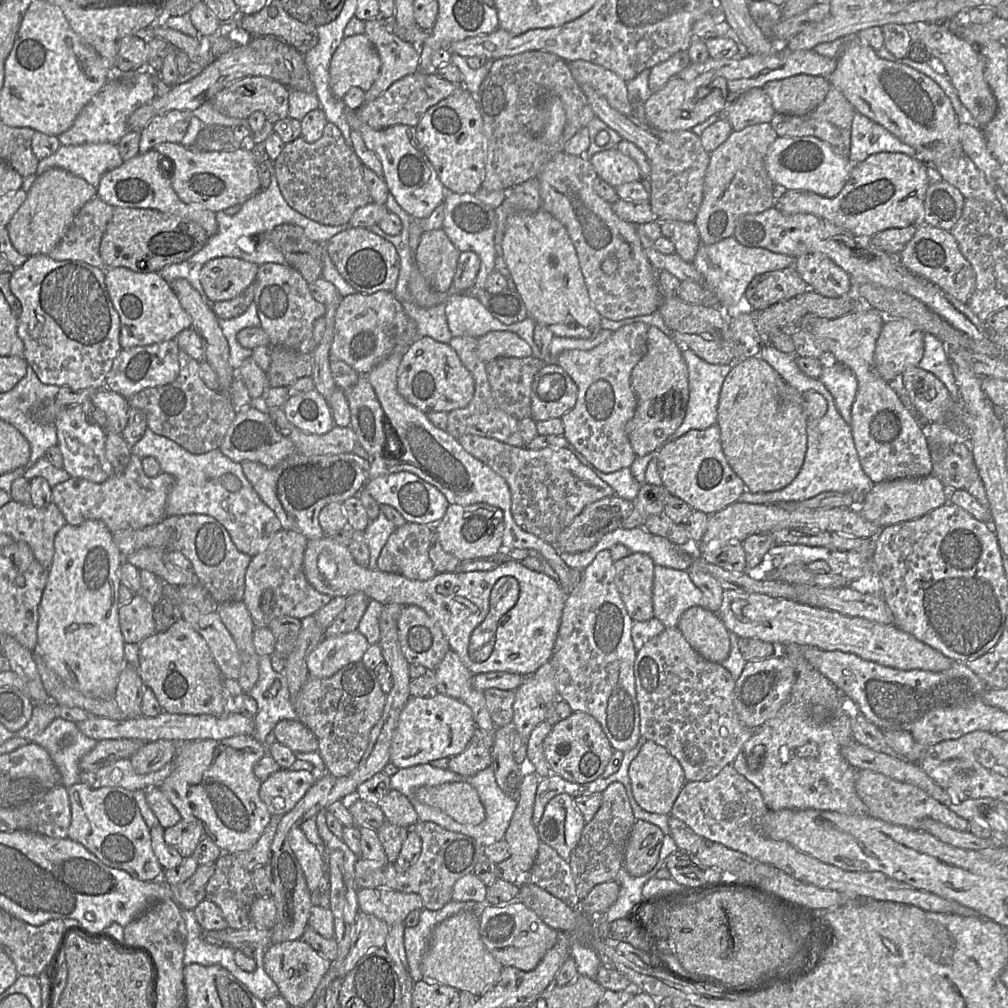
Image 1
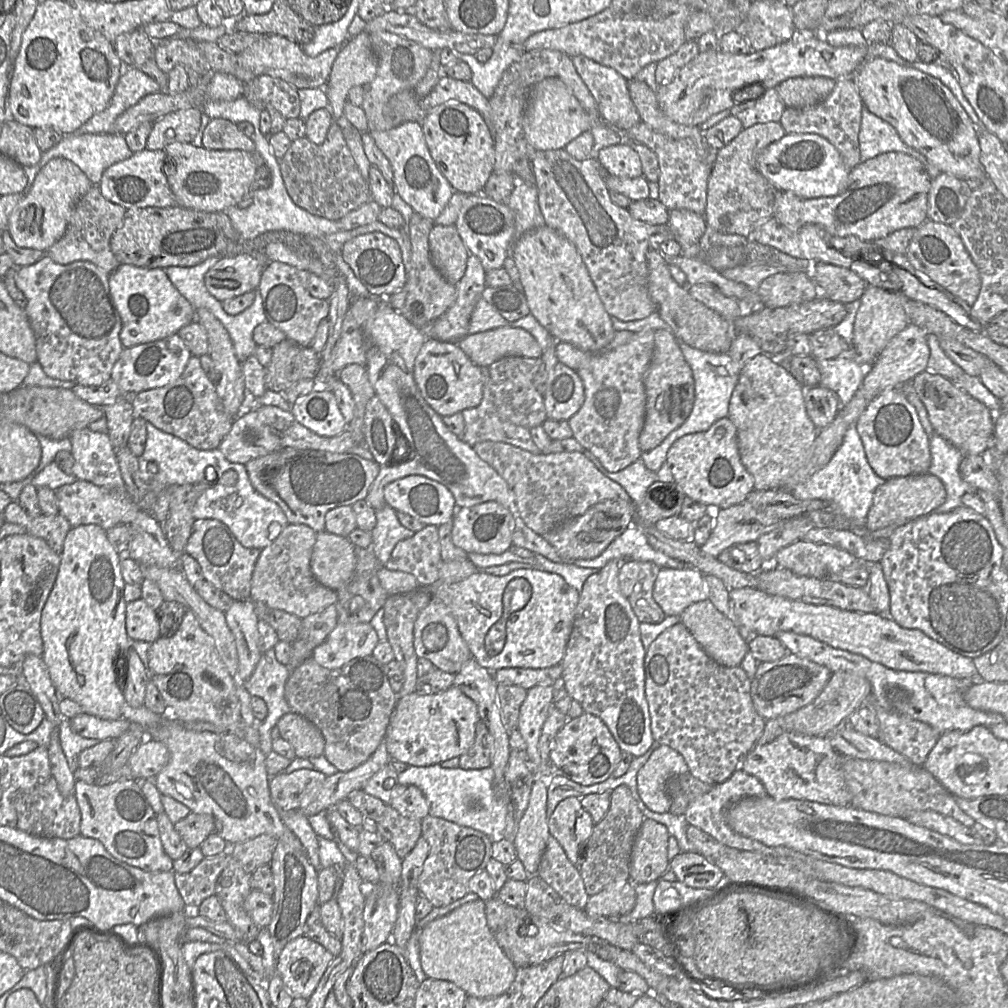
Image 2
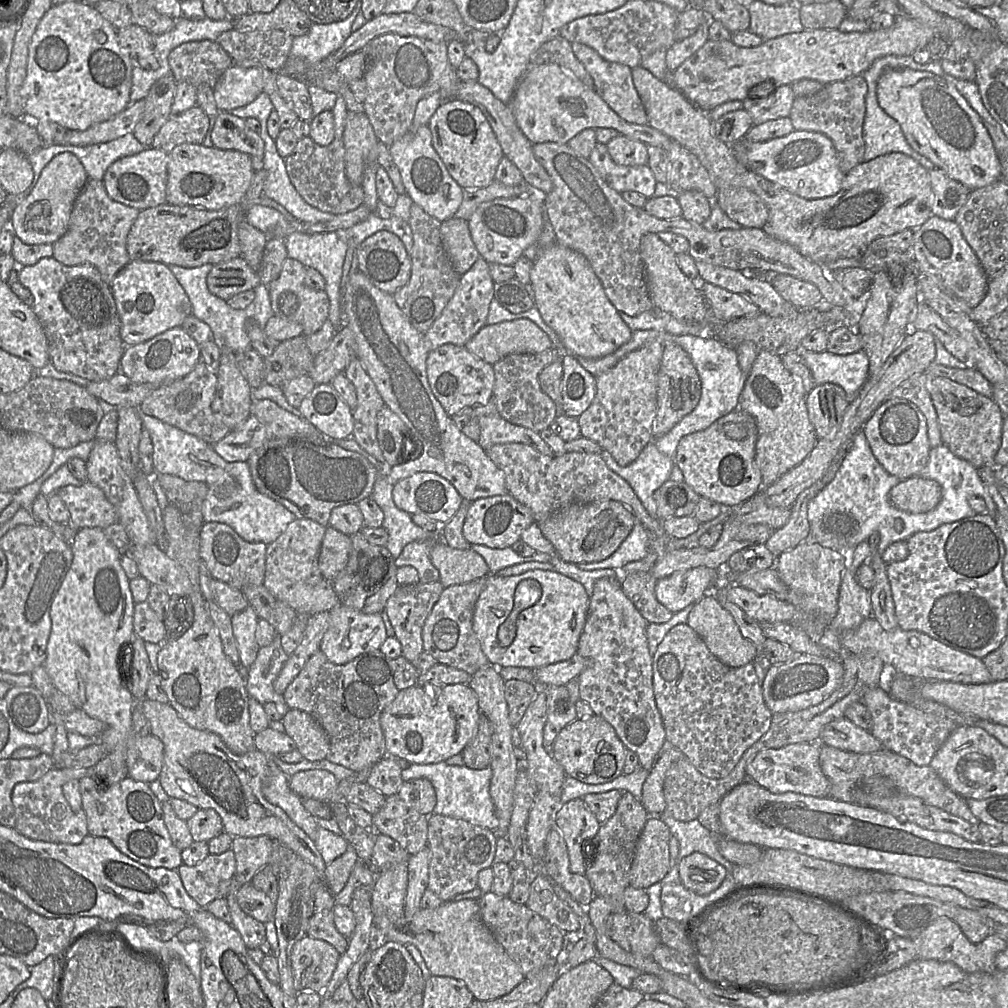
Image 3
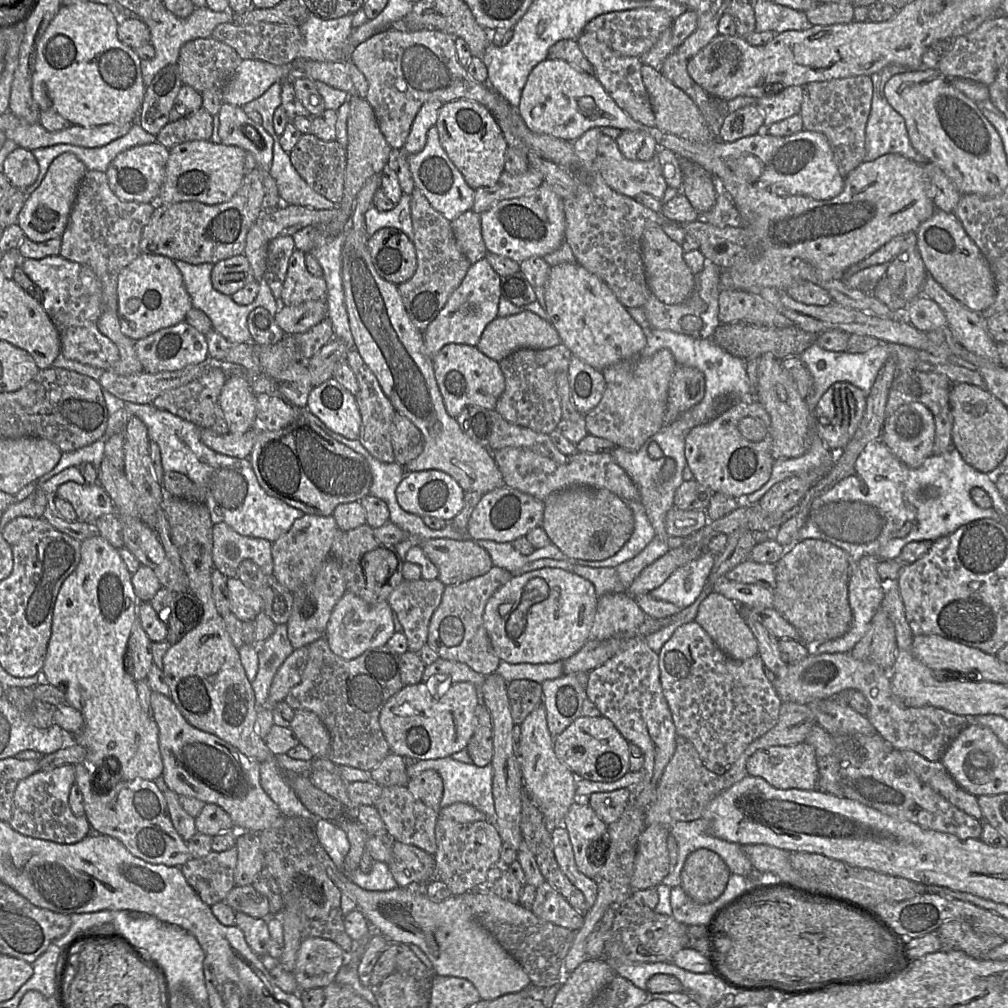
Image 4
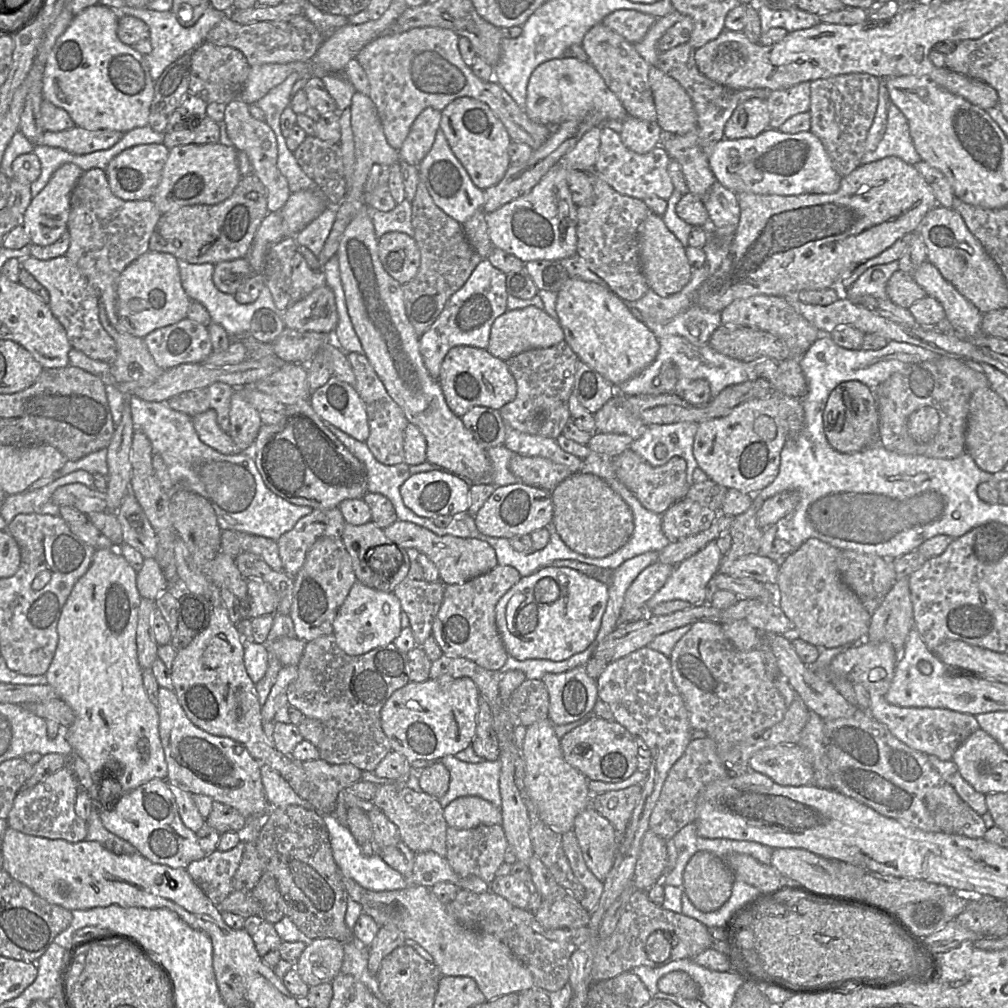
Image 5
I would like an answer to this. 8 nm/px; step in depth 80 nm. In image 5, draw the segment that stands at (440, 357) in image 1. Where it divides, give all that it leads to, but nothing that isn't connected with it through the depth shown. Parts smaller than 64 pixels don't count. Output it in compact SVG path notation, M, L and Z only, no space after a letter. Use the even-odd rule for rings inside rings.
M455 346L448 351L441 365L439 384L449 408L458 417L474 406L499 410L517 395L517 384L506 361L472 346Z

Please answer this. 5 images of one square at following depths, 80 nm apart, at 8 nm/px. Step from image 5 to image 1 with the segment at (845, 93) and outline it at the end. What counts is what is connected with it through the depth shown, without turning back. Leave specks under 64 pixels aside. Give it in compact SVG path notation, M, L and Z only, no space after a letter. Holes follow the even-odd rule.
M831 86L824 101L813 111L801 116L776 113L770 124L779 137L815 136L829 144L835 153L849 158L851 127L855 114L853 105L839 90Z

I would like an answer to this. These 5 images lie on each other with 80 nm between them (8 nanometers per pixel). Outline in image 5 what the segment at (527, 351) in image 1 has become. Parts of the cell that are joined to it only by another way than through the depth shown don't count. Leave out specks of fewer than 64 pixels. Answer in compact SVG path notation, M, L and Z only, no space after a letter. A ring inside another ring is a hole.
M535 306L508 310L492 324L487 351L493 356L507 361L511 357L532 349L543 349L557 345L564 340L564 332L558 321L545 310Z

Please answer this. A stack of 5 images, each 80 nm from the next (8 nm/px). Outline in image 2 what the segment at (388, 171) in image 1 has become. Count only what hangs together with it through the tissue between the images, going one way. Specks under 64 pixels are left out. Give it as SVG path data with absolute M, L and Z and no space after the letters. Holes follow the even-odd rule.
M348 100L344 104L344 116L359 132L369 134L376 146L388 158L393 171L395 192L412 207L414 212L434 221L442 213L456 191L432 159L421 123L404 122L386 131L370 130L364 110L361 106L355 106Z

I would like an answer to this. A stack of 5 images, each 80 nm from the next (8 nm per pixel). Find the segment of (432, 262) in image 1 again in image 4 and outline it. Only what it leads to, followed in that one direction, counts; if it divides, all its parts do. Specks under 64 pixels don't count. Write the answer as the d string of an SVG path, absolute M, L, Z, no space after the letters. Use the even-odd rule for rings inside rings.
M469 210L451 221L451 227L460 251L472 265L486 257L479 213Z

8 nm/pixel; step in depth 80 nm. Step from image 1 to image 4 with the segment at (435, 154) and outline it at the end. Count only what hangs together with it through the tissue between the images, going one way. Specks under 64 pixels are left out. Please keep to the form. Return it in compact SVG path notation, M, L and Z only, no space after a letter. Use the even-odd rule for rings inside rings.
M468 99L445 103L439 109L435 127L443 149L471 188L476 190L497 182L504 172L508 145L496 119L484 105Z

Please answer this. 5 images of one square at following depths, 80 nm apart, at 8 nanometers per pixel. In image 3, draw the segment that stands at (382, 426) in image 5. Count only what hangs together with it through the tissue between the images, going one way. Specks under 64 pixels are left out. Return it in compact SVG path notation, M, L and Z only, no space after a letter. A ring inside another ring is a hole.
M357 357L349 363L344 374L353 383L357 393L357 403L353 411L354 429L350 438L378 461L384 461L377 440L377 415L386 404Z

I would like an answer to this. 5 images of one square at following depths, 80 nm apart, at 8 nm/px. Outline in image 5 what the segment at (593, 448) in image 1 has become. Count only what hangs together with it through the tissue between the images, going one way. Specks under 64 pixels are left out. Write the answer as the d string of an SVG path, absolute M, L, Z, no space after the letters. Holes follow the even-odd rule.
M616 392L593 414L598 433L626 434L634 440L644 434L648 426L628 408L626 399L630 396Z

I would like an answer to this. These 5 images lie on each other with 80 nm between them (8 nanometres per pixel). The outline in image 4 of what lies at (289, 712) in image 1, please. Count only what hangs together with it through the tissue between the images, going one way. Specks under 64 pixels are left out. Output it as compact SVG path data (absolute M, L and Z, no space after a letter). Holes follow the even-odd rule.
M278 624L274 633L258 647L259 665L255 679L251 682L258 707L267 703L272 680L284 663L293 653L293 647L288 638L287 624Z

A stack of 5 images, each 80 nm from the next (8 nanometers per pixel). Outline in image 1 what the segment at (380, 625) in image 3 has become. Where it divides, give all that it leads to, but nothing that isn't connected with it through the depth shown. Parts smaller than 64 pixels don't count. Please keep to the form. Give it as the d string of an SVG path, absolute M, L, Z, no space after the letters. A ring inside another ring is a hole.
M357 630L324 637L307 658L309 677L334 675L348 664L360 661L369 645L367 638Z

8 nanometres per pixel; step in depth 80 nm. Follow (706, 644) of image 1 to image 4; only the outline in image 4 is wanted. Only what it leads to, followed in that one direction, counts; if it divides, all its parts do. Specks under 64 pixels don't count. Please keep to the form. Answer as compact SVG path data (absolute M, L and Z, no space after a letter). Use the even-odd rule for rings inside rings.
M712 591L700 604L694 621L729 658L744 661L758 654L757 641L739 613L739 605Z

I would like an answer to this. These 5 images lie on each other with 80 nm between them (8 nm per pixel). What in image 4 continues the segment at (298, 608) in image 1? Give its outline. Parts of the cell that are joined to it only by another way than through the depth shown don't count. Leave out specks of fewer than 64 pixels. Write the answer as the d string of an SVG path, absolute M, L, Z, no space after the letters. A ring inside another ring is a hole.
M304 515L295 520L289 531L272 543L272 575L291 592L312 582L322 563L330 556L330 549L338 531L333 515Z

